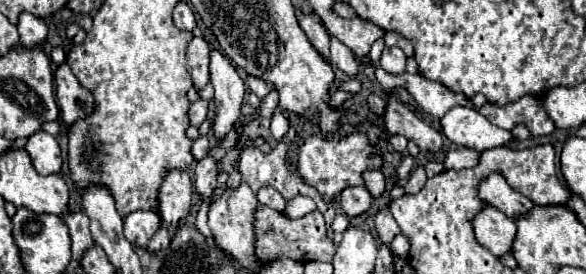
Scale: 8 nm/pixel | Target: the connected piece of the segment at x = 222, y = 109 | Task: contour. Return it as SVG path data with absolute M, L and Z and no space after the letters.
M214 48L210 54L210 82L214 86L214 108L216 108L212 120L212 134L218 142L222 142L240 116L240 106L246 88L236 68L230 64L230 60Z

